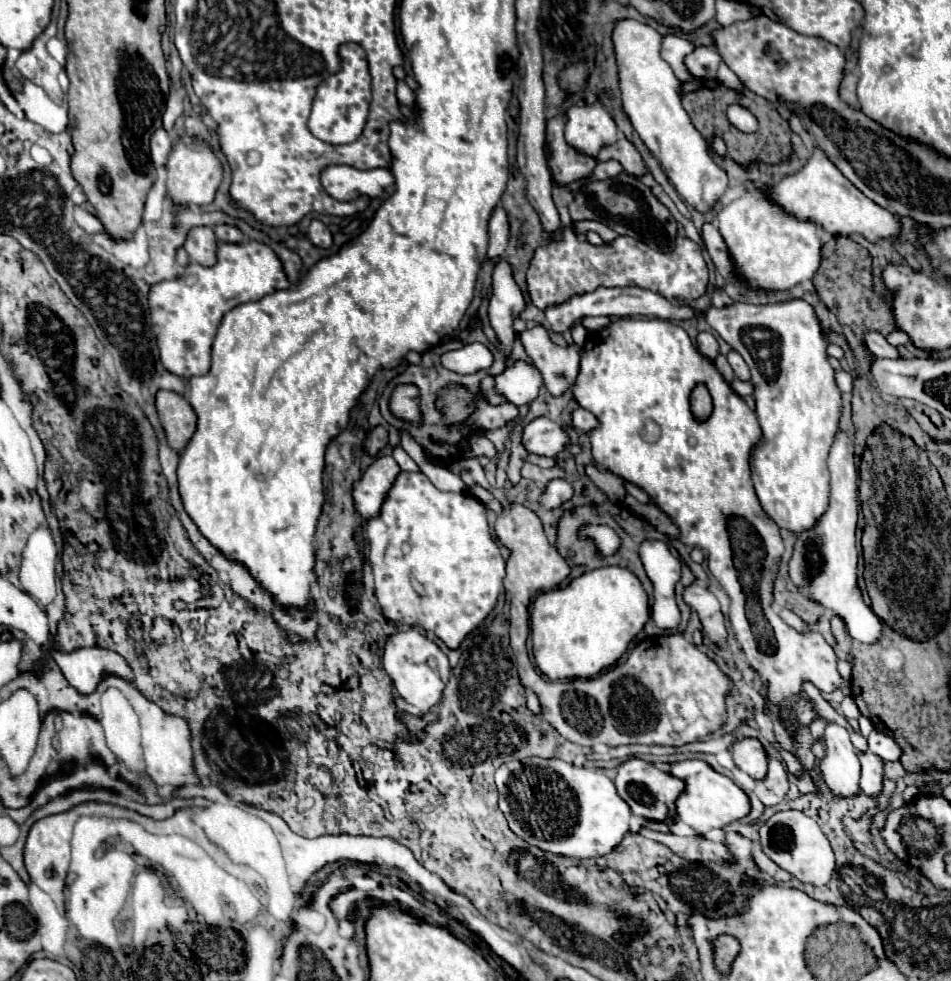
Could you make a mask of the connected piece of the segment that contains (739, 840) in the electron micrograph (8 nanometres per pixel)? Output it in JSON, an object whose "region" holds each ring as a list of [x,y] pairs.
{"region":[[[727,832],[727,842],[729,842],[729,850],[733,854],[733,860],[737,866],[741,868],[747,868],[747,866],[753,866],[753,858],[751,858],[751,840],[747,840],[745,836],[737,834],[737,832]]]}

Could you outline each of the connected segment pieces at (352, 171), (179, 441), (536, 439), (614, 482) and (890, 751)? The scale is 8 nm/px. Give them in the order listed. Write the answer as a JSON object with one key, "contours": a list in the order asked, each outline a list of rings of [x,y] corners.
{"contours":[[[[333,165],[321,172],[325,191],[335,200],[353,202],[359,196],[379,198],[389,186],[393,186],[393,174],[385,168],[357,170],[353,166]]],[[[159,390],[157,412],[167,434],[167,442],[179,452],[185,450],[193,430],[197,428],[197,414],[193,414],[193,406],[189,406],[187,398],[177,392]]],[[[535,418],[523,430],[523,444],[537,456],[557,456],[569,444],[567,430],[549,418]]],[[[587,466],[587,476],[609,496],[611,502],[623,502],[627,494],[623,478],[615,476],[613,472],[601,472],[595,466]]],[[[873,730],[873,732],[869,734],[867,742],[869,742],[869,750],[871,750],[873,754],[877,754],[879,758],[887,760],[887,762],[899,760],[899,756],[901,756],[901,748],[897,746],[897,742],[895,742],[891,736],[883,734],[883,732]]]]}

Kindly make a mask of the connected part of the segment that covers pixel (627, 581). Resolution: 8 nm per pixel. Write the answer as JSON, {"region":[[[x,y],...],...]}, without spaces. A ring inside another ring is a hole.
{"region":[[[619,566],[591,570],[571,580],[565,588],[551,590],[551,594],[539,594],[531,610],[535,664],[549,680],[591,678],[611,668],[651,616],[649,598],[641,580],[631,570]],[[539,598],[551,598],[551,604],[539,602]],[[571,630],[577,630],[577,634],[571,634]]]}

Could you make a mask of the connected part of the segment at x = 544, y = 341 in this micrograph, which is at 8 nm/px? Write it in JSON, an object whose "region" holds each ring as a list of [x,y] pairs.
{"region":[[[535,326],[519,334],[533,366],[543,378],[543,386],[551,396],[563,396],[573,388],[579,374],[581,348],[577,344],[555,344],[543,326]]]}

